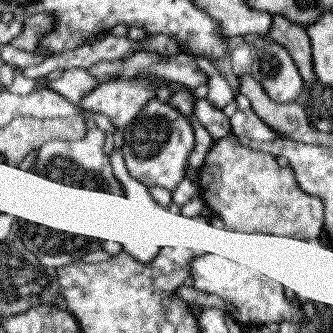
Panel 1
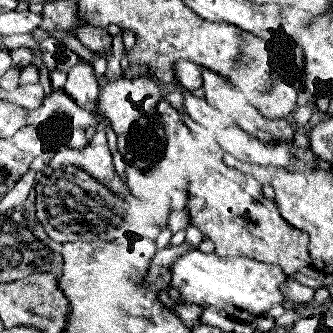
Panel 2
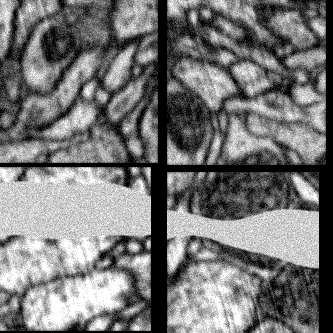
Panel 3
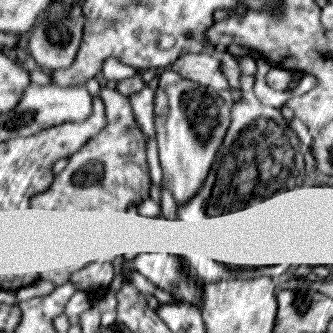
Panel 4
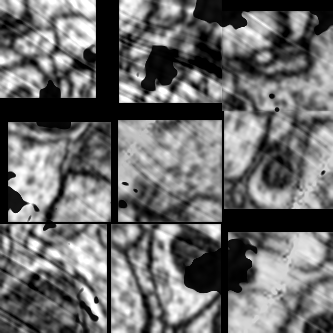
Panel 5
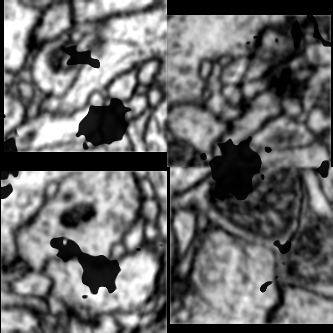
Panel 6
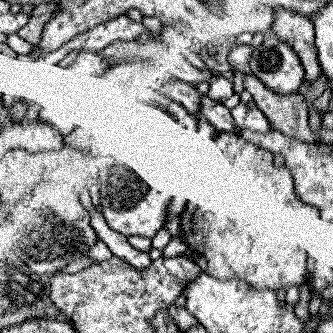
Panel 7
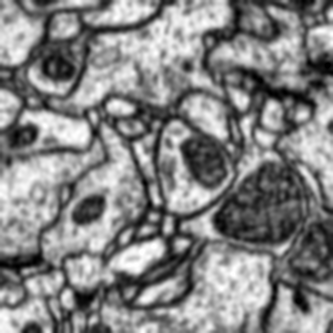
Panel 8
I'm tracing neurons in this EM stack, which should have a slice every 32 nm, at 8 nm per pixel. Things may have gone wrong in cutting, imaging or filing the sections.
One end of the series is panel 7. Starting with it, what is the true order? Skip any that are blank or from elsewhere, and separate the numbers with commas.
7, 1, 3, 2, 6, 5, 8, 4

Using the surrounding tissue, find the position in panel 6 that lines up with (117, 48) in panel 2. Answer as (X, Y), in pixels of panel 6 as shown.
(214, 80)

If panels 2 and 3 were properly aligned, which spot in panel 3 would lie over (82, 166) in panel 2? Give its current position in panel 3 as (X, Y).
(251, 148)

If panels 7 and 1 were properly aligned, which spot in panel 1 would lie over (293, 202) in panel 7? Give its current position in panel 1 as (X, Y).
(299, 192)

